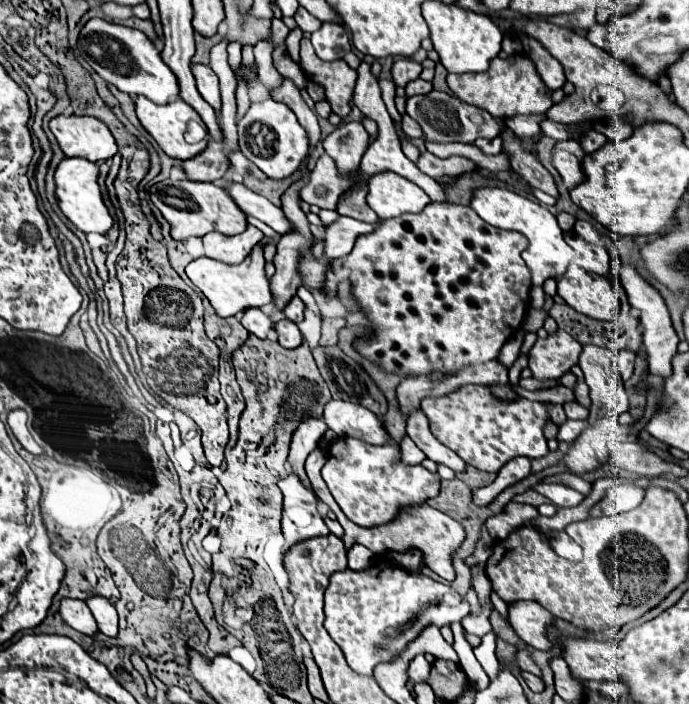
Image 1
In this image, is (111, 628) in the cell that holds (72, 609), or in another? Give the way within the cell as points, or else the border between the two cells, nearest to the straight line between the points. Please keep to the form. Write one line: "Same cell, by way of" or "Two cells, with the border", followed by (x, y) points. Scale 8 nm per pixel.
Two cells, with the border (86, 601), (86, 604), (88, 605), (88, 608), (90, 608), (92, 616), (94, 616), (94, 620), (96, 621), (99, 631)

